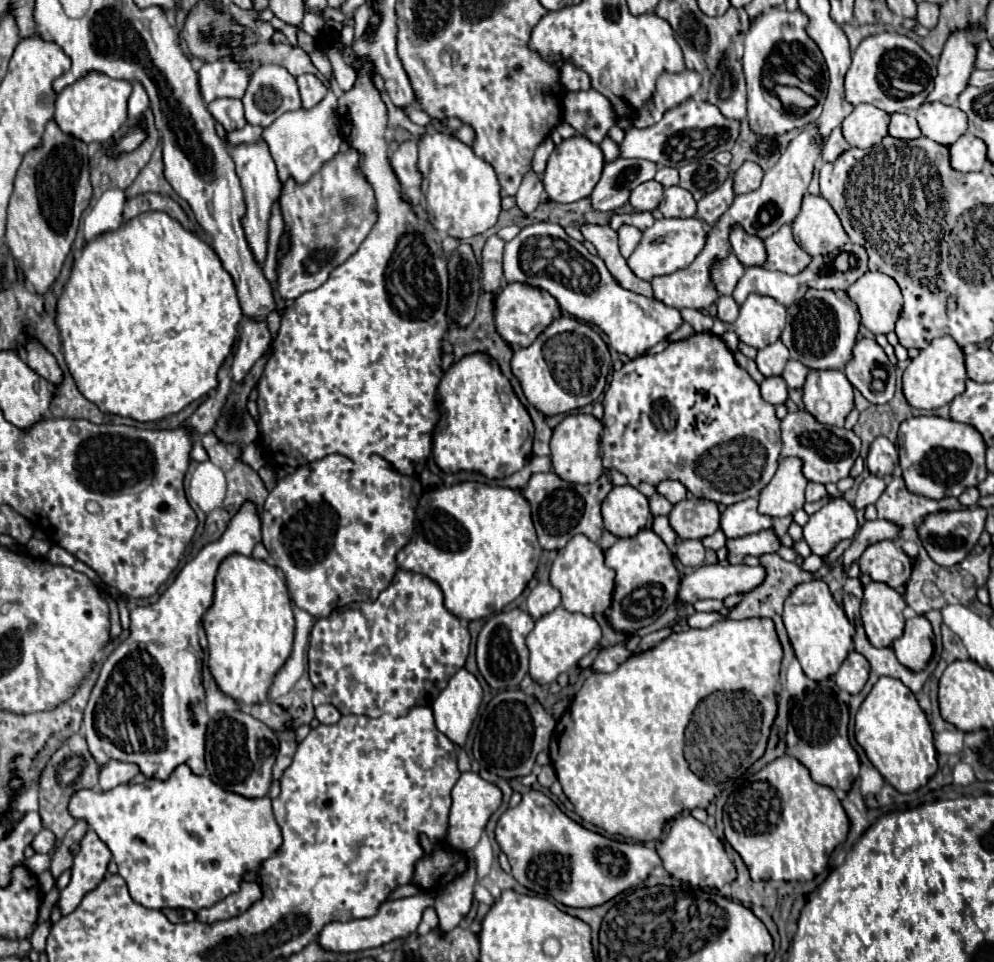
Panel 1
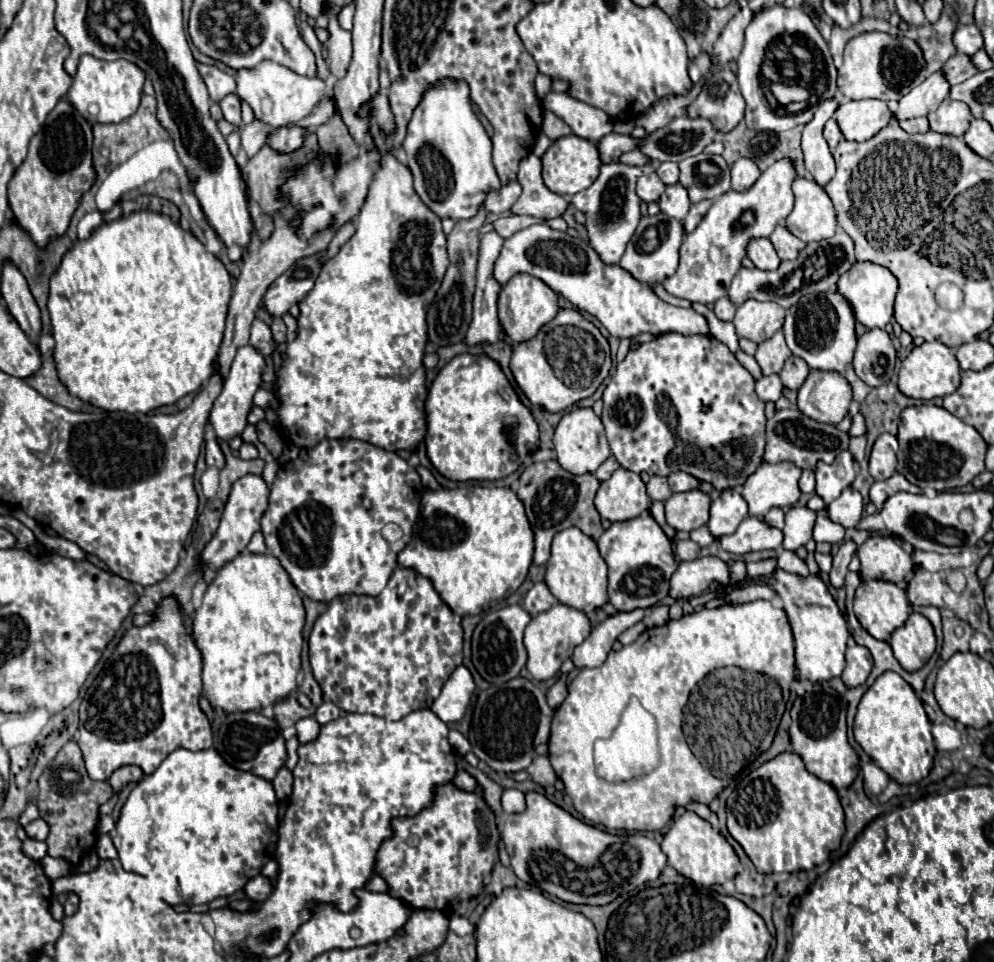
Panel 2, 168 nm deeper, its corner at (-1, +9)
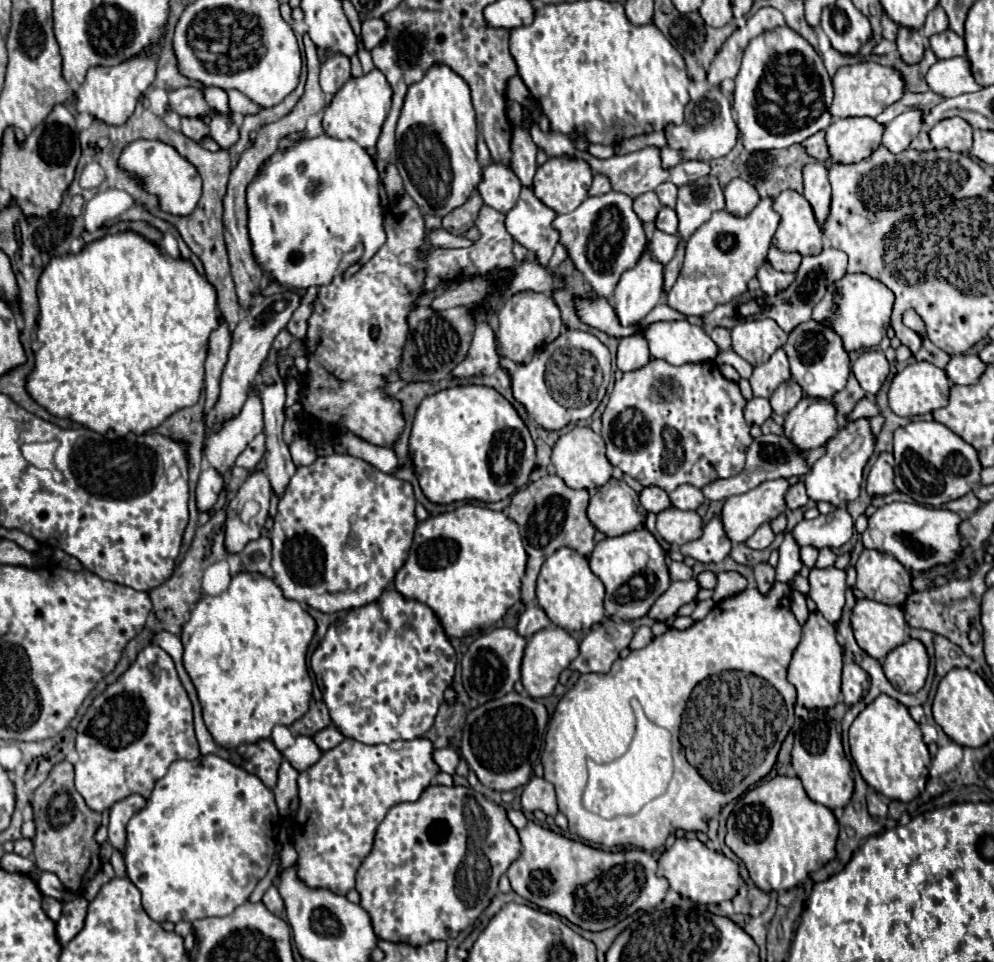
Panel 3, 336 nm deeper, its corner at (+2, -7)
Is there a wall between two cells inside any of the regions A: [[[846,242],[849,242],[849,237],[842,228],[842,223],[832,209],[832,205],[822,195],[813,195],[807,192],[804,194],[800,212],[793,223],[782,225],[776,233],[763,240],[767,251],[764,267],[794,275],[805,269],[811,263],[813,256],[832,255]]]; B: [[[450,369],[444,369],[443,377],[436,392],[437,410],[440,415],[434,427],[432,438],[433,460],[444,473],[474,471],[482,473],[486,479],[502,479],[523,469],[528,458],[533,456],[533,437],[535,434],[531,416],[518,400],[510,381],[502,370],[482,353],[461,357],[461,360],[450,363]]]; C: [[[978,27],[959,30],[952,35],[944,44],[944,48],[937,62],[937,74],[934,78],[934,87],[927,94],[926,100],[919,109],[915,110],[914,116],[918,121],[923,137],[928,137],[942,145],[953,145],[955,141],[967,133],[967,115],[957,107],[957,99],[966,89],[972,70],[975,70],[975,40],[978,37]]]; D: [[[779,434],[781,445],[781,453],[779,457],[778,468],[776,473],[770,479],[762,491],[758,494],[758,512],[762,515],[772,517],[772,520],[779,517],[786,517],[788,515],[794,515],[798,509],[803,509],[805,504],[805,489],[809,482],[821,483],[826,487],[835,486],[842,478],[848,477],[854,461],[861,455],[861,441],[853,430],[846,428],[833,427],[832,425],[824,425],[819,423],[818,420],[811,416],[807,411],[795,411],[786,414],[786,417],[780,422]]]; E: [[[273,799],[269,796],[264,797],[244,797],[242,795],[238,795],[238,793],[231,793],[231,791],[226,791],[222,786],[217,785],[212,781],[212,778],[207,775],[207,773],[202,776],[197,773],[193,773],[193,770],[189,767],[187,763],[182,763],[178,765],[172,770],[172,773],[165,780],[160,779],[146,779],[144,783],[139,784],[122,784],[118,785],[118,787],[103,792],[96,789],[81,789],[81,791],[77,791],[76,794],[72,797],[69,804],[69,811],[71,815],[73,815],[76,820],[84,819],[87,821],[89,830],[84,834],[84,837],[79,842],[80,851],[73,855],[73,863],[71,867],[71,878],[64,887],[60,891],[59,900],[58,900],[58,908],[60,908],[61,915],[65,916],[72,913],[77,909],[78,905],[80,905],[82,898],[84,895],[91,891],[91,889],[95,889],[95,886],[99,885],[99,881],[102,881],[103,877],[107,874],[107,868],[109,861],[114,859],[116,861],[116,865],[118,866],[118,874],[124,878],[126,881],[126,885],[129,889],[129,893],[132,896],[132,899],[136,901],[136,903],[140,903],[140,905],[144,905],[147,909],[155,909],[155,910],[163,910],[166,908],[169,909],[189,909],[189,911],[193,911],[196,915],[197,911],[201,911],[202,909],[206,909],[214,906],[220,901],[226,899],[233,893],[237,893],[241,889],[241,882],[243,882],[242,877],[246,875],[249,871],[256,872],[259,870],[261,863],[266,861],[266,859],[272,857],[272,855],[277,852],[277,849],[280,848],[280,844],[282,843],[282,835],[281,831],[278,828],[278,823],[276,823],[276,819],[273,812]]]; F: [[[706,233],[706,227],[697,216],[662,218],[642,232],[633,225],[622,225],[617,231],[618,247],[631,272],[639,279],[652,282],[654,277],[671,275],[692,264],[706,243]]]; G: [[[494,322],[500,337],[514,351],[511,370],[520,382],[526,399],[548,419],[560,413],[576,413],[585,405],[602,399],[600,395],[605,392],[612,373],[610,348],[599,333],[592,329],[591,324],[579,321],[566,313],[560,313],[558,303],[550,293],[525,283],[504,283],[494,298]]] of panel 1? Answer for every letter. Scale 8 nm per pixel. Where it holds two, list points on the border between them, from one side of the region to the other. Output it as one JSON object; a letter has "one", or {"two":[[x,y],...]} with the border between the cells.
{"A":{"two":[[791,224],[790,228],[793,239],[811,257]]},"B":"one","C":{"two":[[925,102],[938,101],[949,105],[956,104]]},"D":{"two":[[779,460],[787,456],[796,457],[801,462],[802,474],[809,481]]},"E":{"two":[[89,830],[92,830],[108,847],[113,858]]},"F":{"two":[[642,232],[635,246],[627,259]]},"G":{"two":[[560,314],[527,346],[517,348],[514,351]]}}

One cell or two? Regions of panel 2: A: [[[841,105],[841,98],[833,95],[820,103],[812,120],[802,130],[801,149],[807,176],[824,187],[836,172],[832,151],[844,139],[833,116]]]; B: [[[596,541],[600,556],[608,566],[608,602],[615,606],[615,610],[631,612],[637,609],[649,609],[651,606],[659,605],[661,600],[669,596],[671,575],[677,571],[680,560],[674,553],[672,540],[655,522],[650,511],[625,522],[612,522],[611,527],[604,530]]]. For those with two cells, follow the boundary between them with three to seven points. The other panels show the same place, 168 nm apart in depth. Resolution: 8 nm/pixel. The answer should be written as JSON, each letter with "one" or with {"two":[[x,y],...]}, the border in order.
{"A":{"two":[[832,118],[823,125],[822,129],[822,136],[831,151]]},"B":"one"}

